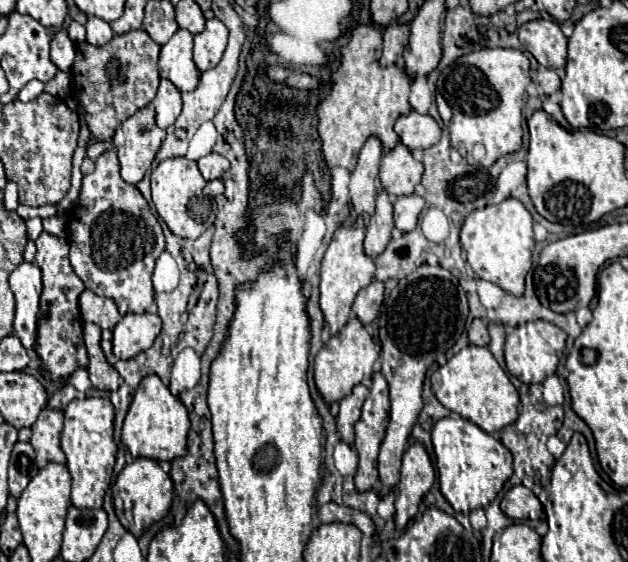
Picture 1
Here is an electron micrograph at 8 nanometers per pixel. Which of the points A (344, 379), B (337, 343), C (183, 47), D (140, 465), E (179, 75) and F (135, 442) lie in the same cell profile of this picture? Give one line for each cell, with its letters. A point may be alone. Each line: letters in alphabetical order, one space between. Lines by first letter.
A B
C E
D
F

